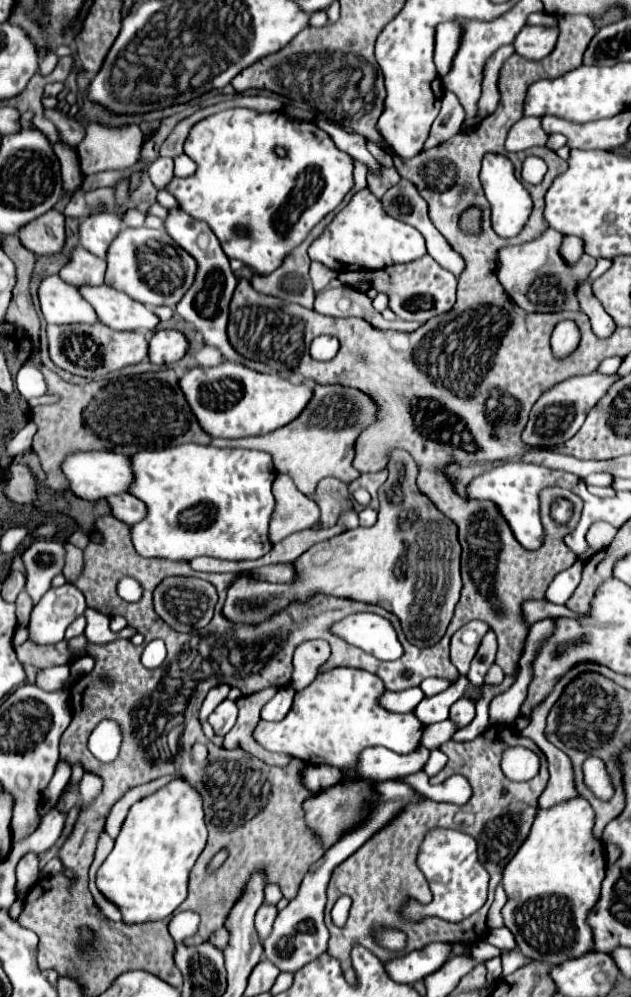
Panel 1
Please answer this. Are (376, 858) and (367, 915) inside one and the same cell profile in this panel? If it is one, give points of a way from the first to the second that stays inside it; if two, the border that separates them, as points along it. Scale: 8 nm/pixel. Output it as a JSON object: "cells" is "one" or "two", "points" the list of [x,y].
{"cells":"one","points":[[376,912]]}

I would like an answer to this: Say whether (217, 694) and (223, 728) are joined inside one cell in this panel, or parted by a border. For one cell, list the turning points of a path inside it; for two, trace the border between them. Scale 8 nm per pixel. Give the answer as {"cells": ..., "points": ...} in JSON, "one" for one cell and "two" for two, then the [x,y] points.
{"cells":"two","points":[[207,720],[208,716],[218,707],[218,704],[226,700],[227,698]]}

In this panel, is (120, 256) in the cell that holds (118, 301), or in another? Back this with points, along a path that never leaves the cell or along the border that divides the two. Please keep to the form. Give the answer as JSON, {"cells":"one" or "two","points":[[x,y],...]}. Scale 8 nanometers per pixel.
{"cells":"two","points":[[105,285],[110,285],[112,288],[124,292],[130,298],[146,304],[147,307],[151,307]]}

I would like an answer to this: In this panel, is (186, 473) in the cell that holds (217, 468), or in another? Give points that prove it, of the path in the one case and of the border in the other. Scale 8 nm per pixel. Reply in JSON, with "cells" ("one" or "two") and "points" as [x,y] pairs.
{"cells":"one","points":[[206,473]]}

